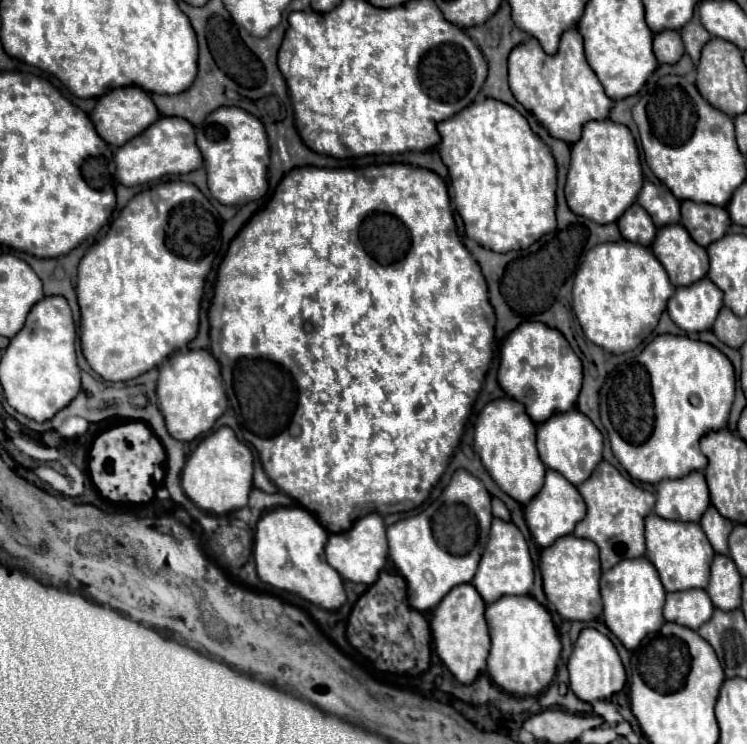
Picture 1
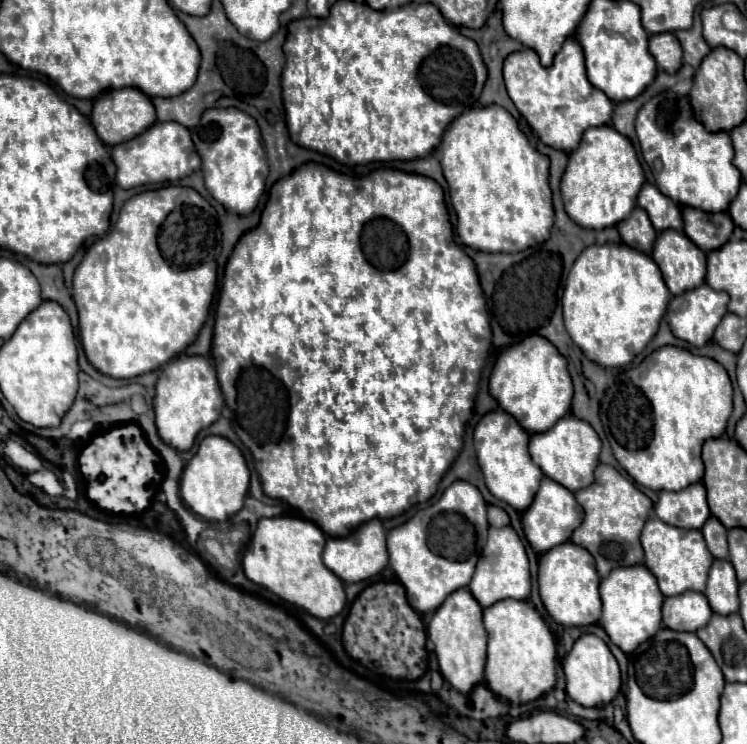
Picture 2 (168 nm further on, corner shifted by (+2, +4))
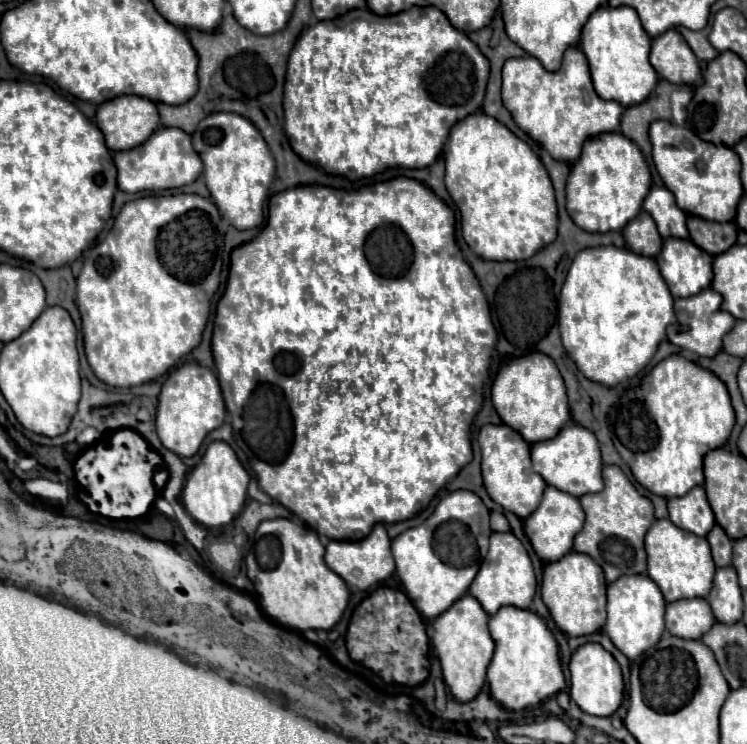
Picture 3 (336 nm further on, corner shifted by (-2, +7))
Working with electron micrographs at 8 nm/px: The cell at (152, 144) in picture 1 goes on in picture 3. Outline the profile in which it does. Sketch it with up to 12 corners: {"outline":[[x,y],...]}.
{"outline":[[158,128],[114,152],[124,192],[186,186],[202,172],[192,138]]}

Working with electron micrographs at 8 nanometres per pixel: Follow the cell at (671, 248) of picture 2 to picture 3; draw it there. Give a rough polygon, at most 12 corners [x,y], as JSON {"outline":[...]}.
{"outline":[[688,238],[664,240],[658,260],[672,296],[712,282],[712,256]]}

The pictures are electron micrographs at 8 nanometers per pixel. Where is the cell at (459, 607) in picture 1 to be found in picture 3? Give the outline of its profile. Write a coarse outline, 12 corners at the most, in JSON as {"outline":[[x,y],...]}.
{"outline":[[466,594],[434,620],[432,646],[458,702],[486,682],[488,614]]}

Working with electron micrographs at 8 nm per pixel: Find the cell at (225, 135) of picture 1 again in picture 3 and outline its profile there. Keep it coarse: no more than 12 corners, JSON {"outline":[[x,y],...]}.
{"outline":[[234,112],[192,134],[218,210],[238,230],[264,220],[274,156]]}

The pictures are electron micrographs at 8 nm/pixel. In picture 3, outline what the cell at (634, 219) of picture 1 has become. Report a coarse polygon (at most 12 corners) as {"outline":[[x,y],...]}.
{"outline":[[644,210],[624,226],[626,246],[654,258],[662,238]]}

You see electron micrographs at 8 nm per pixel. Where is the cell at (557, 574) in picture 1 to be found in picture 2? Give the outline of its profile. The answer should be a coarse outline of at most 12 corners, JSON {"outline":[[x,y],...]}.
{"outline":[[570,541],[538,563],[540,599],[564,627],[600,619],[600,575]]}

